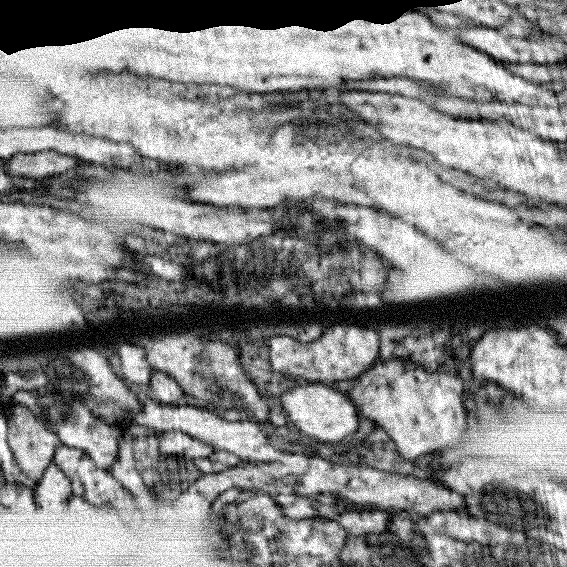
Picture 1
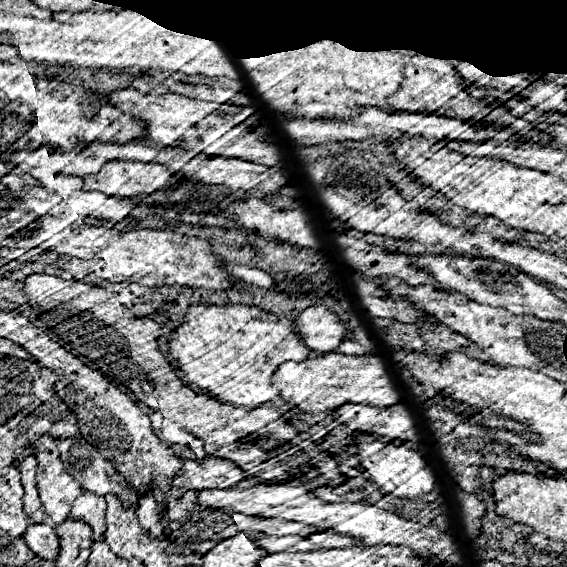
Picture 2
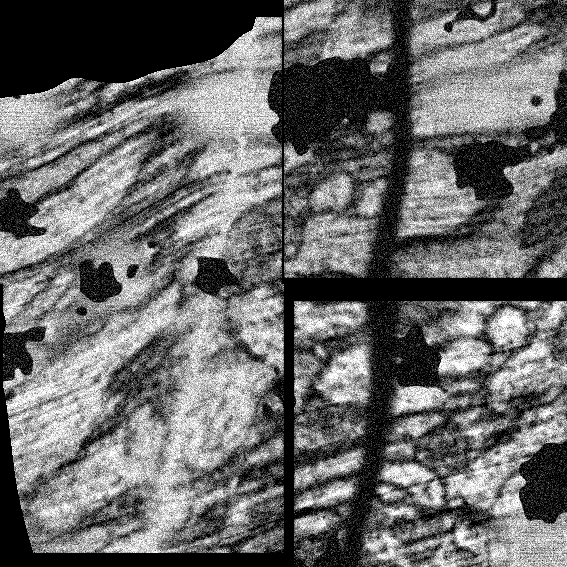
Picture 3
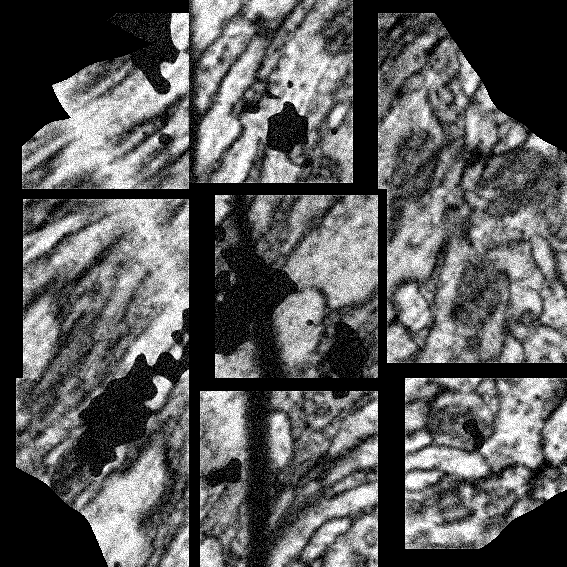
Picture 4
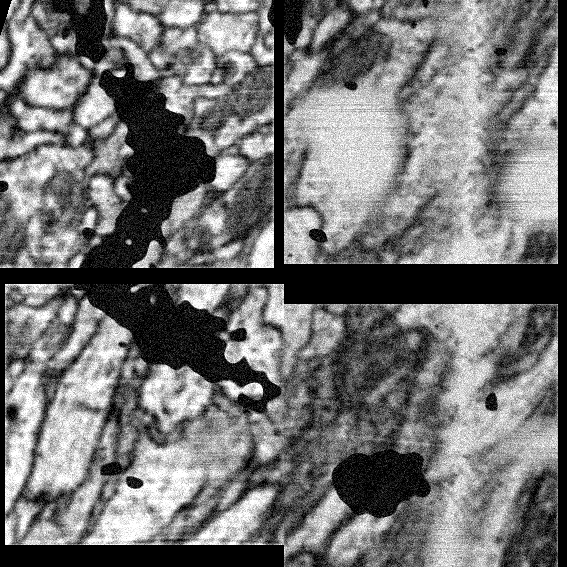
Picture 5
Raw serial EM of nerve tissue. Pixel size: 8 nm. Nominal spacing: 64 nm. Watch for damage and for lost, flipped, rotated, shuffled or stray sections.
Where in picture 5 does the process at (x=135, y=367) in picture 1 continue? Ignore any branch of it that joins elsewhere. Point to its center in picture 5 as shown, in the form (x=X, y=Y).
(x=254, y=147)

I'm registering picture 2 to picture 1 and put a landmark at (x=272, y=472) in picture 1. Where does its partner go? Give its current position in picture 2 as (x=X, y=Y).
(x=379, y=561)

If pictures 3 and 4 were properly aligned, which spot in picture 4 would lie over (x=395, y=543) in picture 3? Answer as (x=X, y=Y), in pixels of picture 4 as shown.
(x=452, y=528)

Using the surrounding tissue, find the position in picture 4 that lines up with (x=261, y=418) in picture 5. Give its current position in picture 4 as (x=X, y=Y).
(x=215, y=451)

